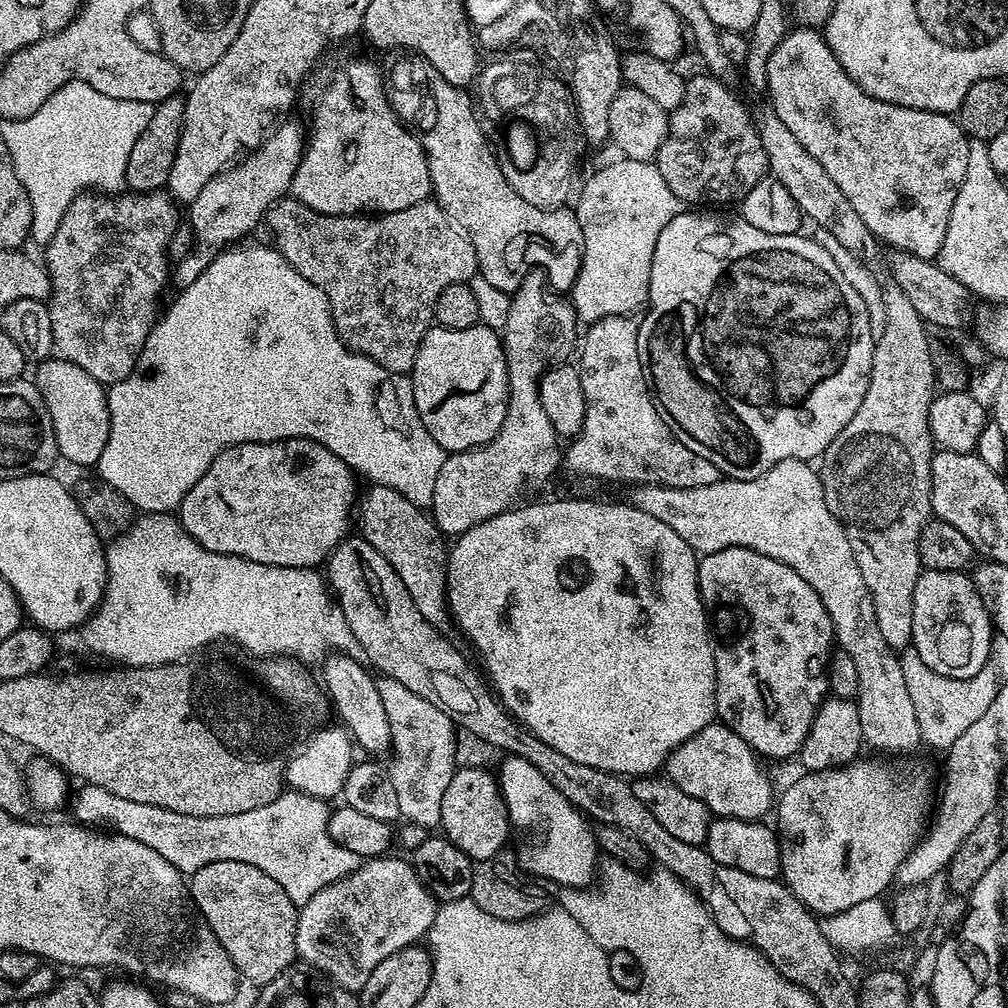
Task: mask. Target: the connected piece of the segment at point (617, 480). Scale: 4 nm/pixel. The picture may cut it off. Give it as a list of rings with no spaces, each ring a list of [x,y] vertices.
[[[608,315],[598,322],[587,325],[590,340],[582,340],[588,352],[586,362],[590,366],[604,366],[604,380],[581,380],[585,400],[585,420],[579,434],[573,437],[566,448],[566,468],[592,480],[609,480],[612,484],[661,484],[667,488],[693,488],[710,486],[722,479],[722,473],[714,462],[689,445],[678,442],[676,436],[662,421],[656,402],[652,397],[651,383],[645,373],[640,356],[640,323],[631,315]]]

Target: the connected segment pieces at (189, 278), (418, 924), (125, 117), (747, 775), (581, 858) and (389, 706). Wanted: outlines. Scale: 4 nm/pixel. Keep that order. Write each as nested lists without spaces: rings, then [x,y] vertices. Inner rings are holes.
[[[292,120],[285,124],[277,123],[264,137],[260,147],[251,149],[243,159],[225,168],[219,176],[206,182],[202,190],[198,190],[198,198],[187,205],[186,224],[192,233],[192,251],[175,261],[170,272],[171,283],[176,283],[177,289],[190,286],[190,282],[194,282],[198,274],[208,269],[208,263],[225,246],[243,241],[247,232],[255,230],[256,223],[259,220],[261,223],[268,209],[291,189],[292,179],[305,147],[305,129],[300,129]]]
[[[392,855],[365,859],[358,870],[314,893],[296,917],[297,957],[347,992],[359,993],[366,986],[366,978],[374,974],[374,966],[378,966],[378,962],[386,962],[390,954],[423,941],[436,917],[436,897],[428,893],[428,887],[421,882],[407,859],[399,860]]]
[[[69,80],[67,84],[46,98],[46,102],[37,112],[31,112],[24,120],[24,136],[44,136],[44,144],[40,140],[28,140],[28,148],[24,148],[24,181],[26,194],[32,207],[31,243],[47,246],[50,238],[54,238],[54,230],[62,222],[70,202],[78,195],[89,190],[99,190],[104,194],[116,194],[125,187],[124,175],[126,162],[130,162],[130,150],[134,150],[134,142],[146,130],[152,117],[153,105],[146,102],[130,102],[109,98],[94,86],[81,80]]]
[[[713,722],[673,750],[666,765],[666,776],[678,790],[686,790],[690,798],[698,798],[698,802],[705,804],[713,817],[763,821],[764,815],[773,811],[774,792],[772,796],[772,784],[759,763],[763,764],[734,730]]]
[[[511,754],[503,757],[498,771],[500,793],[508,808],[511,839],[516,840],[514,851],[520,867],[556,886],[583,889],[593,883],[598,872],[598,845],[589,817],[566,799],[526,758]]]
[[[379,677],[376,684],[390,724],[392,760],[388,762],[388,769],[397,790],[400,815],[407,823],[437,827],[441,820],[442,795],[458,767],[458,730],[444,711],[419,698],[396,679]]]

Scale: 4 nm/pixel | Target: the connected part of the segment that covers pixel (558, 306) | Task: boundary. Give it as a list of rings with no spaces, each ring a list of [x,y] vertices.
[[[531,282],[521,284],[510,302],[510,314],[506,317],[506,326],[502,330],[504,357],[508,367],[508,409],[498,434],[490,442],[477,448],[445,455],[442,470],[434,482],[430,515],[445,537],[458,537],[466,530],[508,511],[519,501],[516,499],[523,492],[532,492],[535,488],[542,487],[559,468],[562,468],[562,444],[560,448],[561,441],[550,418],[547,417],[546,410],[543,409],[539,398],[539,384],[549,368],[565,363],[569,359],[568,355],[572,351],[572,355],[577,351],[578,317],[575,308],[567,299],[553,294],[543,283],[541,284]]]

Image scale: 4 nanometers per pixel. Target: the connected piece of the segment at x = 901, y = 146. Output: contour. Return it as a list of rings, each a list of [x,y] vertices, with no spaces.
[[[800,26],[795,30],[789,31],[787,39],[783,40],[770,55],[766,96],[772,99],[771,111],[778,118],[782,118],[782,123],[791,130],[794,138],[798,138],[798,142],[802,142],[802,146],[806,146],[806,151],[813,158],[818,158],[822,170],[826,170],[826,174],[830,174],[830,178],[834,178],[838,190],[842,190],[842,194],[846,194],[850,206],[854,206],[854,210],[858,210],[858,218],[862,218],[862,222],[866,222],[866,226],[877,241],[884,243],[885,240],[890,246],[889,249],[908,252],[923,260],[939,257],[942,242],[946,239],[946,222],[950,222],[950,210],[954,210],[954,198],[958,198],[958,186],[962,186],[962,178],[966,178],[969,137],[964,135],[964,129],[951,115],[944,112],[914,110],[906,106],[882,102],[878,98],[866,94],[866,90],[862,90],[862,86],[858,86],[858,82],[854,82],[850,78],[850,74],[846,74],[846,70],[842,70],[842,62],[838,62],[834,50],[830,50],[823,35],[815,27]]]

